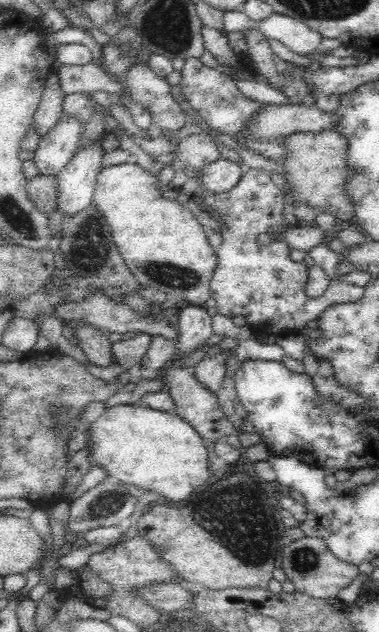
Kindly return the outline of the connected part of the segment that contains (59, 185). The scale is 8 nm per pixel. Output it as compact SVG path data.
M92 143L78 154L56 175L56 211L65 216L77 216L91 206L97 174L102 168L103 152Z

